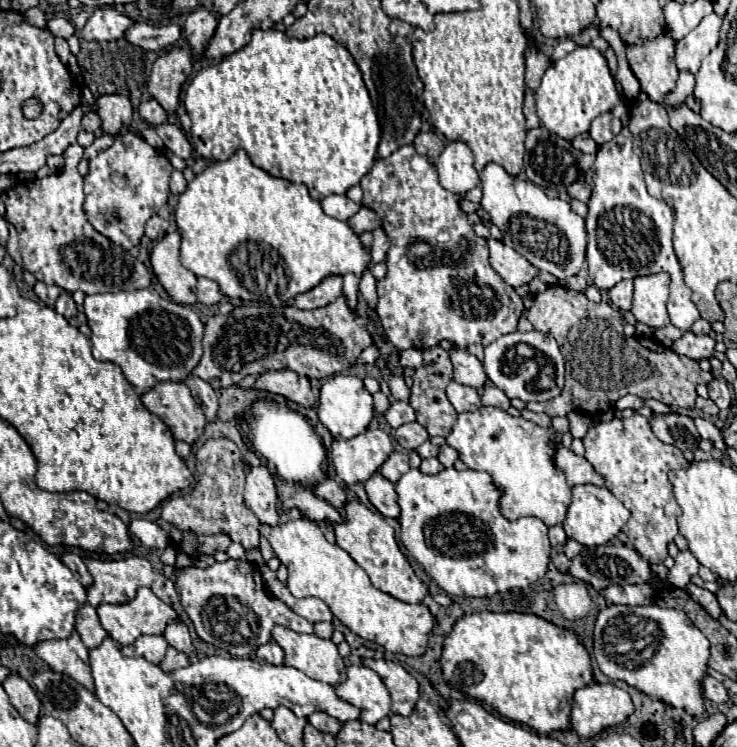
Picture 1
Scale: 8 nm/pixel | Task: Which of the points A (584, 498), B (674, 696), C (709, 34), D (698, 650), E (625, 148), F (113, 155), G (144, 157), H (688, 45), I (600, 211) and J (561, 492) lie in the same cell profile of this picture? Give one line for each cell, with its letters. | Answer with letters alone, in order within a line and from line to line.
A
B D
C H
E I
F G
J

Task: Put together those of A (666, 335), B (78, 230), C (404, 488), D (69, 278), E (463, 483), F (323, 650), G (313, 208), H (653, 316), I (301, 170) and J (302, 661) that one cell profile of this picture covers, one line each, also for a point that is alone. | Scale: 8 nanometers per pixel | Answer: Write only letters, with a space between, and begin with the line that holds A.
A
B D
C E
F J
G
H
I

